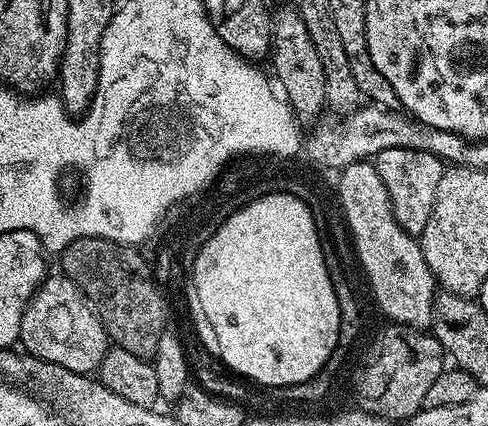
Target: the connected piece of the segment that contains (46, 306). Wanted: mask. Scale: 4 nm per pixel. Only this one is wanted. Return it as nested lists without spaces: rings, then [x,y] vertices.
[[[62,273],[55,274],[47,276],[28,301],[19,326],[19,344],[36,359],[60,365],[79,375],[93,374],[99,370],[110,340],[91,304],[74,283]]]

